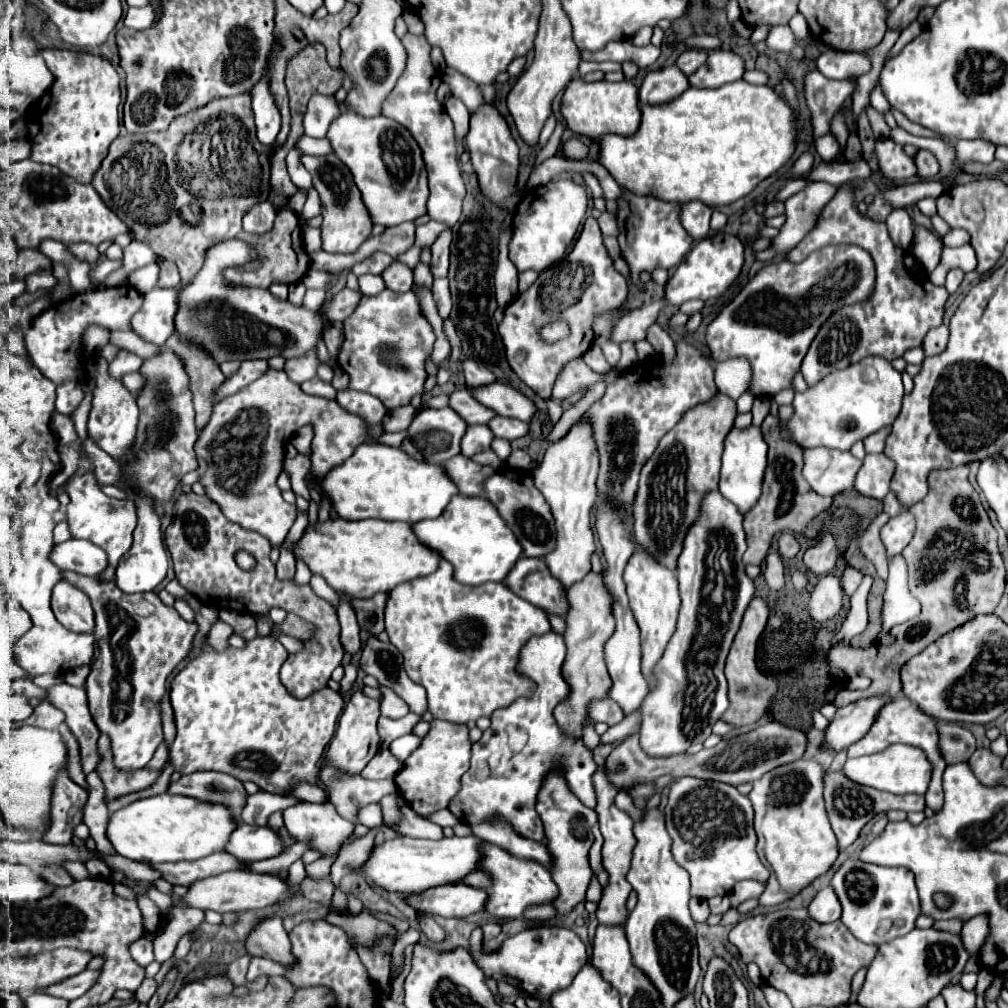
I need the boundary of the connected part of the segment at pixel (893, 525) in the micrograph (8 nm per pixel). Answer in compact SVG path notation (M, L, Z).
M909 512L891 518L883 528L881 528L881 540L887 548L887 558L891 560L893 556L901 554L903 548L907 546L907 542L911 542L913 538L913 530L915 530L915 522L913 516Z

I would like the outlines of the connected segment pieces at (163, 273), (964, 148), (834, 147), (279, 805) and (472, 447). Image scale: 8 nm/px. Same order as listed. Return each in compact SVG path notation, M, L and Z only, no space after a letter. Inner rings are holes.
M157 258L159 264L159 288L175 288L179 284L179 272L177 266L165 258Z
M957 140L955 142L957 164L965 162L983 162L989 164L995 160L995 148L991 142L977 142L977 140Z
M827 132L827 134L823 134L823 136L819 136L817 140L815 140L815 148L817 148L817 152L819 152L819 156L823 158L823 160L835 160L837 156L841 156L841 146L839 146L839 142L837 142L837 138L831 134L831 132Z
M257 792L247 798L247 804L241 812L241 820L247 824L263 826L273 812L285 812L285 808L297 806L297 802L303 802L303 800L293 798L293 796L277 796L277 794L269 794L269 792Z
M469 426L465 432L465 438L461 442L461 454L471 458L483 450L489 450L493 438L495 436L489 430L489 426Z

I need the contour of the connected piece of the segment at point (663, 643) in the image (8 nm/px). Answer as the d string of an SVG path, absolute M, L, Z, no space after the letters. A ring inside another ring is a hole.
M641 548L633 552L633 558L629 560L623 580L627 584L627 596L629 596L629 606L635 614L635 620L641 628L641 646L643 646L643 660L641 660L641 670L643 676L649 684L649 690L655 688L655 676L653 668L661 660L671 636L677 630L677 618L679 618L679 608L681 608L681 598L679 598L679 584L677 576L661 566L659 562L653 562L649 554L645 554Z

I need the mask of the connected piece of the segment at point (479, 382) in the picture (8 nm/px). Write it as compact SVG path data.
M465 360L465 362L463 362L463 376L465 376L467 386L469 386L471 390L495 382L495 374L493 374L489 368L485 368L483 364L475 362L475 360Z

